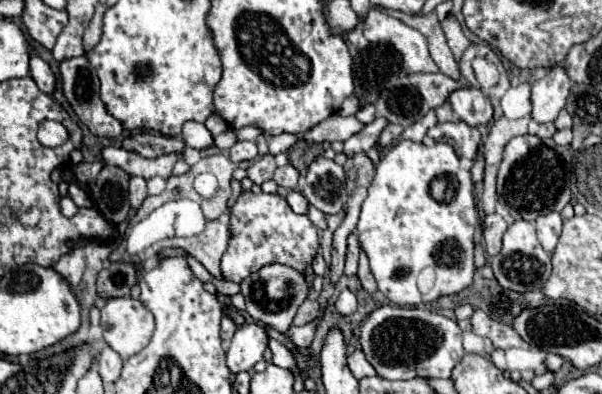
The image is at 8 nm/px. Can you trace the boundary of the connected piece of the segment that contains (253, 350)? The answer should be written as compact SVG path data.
M255 323L239 327L225 353L229 371L237 375L241 371L253 369L253 365L263 359L265 349L267 349L267 333L263 327Z

